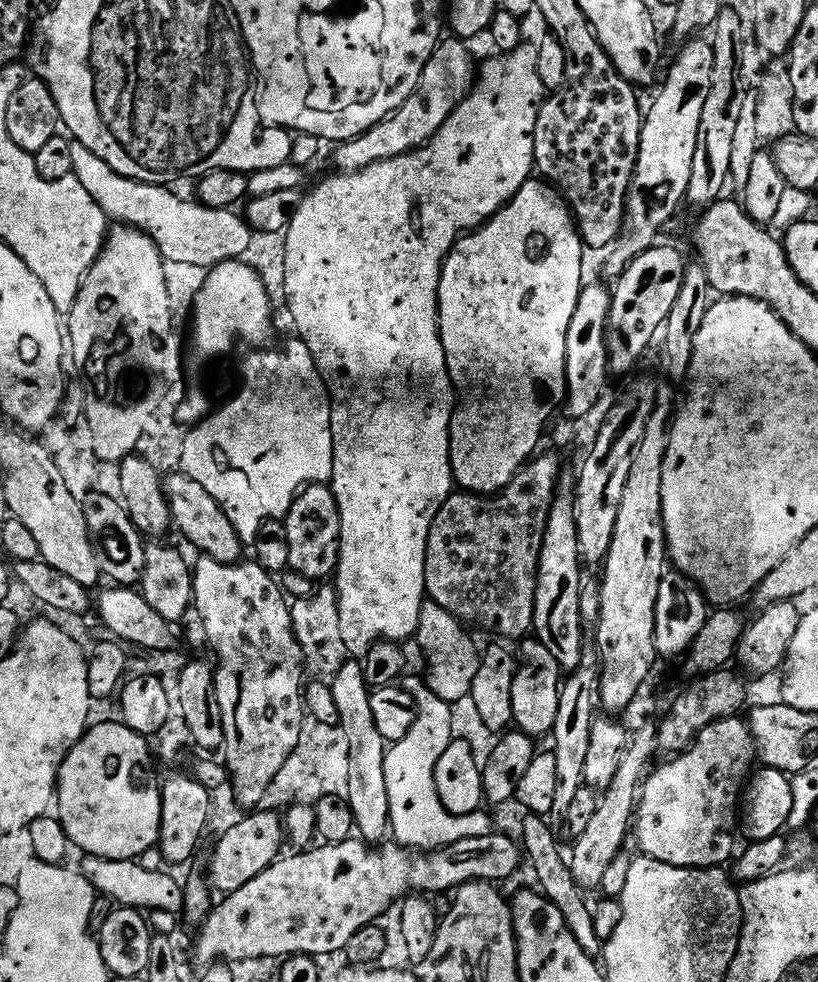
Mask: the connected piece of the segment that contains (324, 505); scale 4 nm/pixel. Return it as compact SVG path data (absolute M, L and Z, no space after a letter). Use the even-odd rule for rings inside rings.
M314 484L305 488L296 497L283 523L289 546L289 569L313 582L327 581L324 579L335 573L340 560L340 515L331 487L328 484Z

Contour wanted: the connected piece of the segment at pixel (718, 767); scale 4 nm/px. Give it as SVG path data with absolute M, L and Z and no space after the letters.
M729 718L706 726L688 751L669 759L669 764L643 781L634 813L634 840L636 836L639 851L670 866L727 865L737 851L740 797L756 759L756 744L743 719Z

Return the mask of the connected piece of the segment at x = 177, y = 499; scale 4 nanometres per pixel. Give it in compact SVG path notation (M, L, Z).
M176 472L165 479L166 498L168 500L172 521L175 529L182 532L183 536L207 559L222 562L223 564L237 563L243 556L244 545L240 536L234 530L230 518L218 506L218 502L210 497L205 489L194 479Z

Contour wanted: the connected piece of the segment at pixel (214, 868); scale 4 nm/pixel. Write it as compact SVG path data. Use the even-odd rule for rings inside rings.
M253 811L245 820L237 822L220 836L212 861L206 864L209 881L217 893L227 894L234 890L242 890L250 878L258 878L262 870L266 870L281 855L280 847L286 844L286 833L281 813Z

